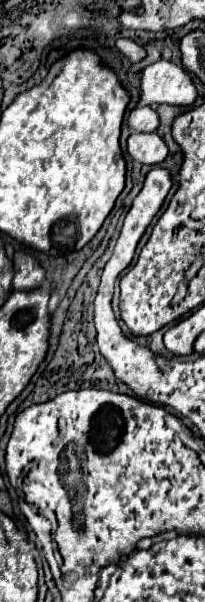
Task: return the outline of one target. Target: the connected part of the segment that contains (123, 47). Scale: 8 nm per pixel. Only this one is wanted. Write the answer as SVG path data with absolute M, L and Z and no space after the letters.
M119 38L119 40L117 40L117 50L119 50L125 58L129 58L131 62L139 62L139 60L145 56L145 50L143 50L137 42L133 42L133 40L129 40L129 38Z

